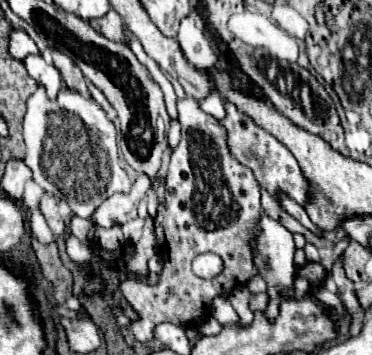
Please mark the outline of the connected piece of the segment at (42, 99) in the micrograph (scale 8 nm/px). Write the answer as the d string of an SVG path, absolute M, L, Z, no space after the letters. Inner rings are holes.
M38 88L28 100L28 110L24 116L24 142L28 148L24 164L32 170L34 182L44 192L68 202L70 210L80 218L88 218L108 196L116 192L128 194L128 190L132 188L132 182L120 164L116 148L116 128L90 96L82 96L70 88L62 88L58 100L52 102L46 98L44 88Z

